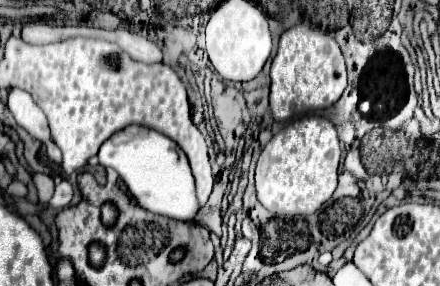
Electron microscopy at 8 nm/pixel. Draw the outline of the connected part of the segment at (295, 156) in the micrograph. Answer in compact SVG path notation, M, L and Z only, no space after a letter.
M320 115L290 121L262 149L256 163L258 201L268 211L308 215L318 211L334 193L340 163L340 143L334 125Z

